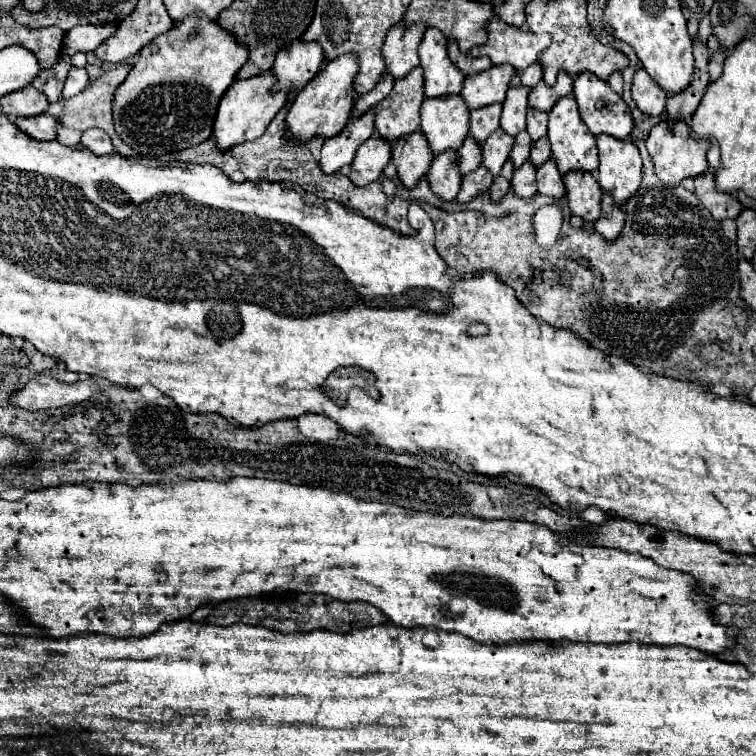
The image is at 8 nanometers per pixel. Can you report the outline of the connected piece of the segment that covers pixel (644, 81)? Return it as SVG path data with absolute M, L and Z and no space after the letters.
M638 69L632 83L632 99L646 115L660 115L666 109L666 91L652 81L646 69Z

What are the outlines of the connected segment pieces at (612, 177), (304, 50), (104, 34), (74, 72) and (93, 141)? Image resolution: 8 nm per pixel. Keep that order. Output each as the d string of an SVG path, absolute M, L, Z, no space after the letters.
M610 135L596 137L600 151L598 183L616 203L626 203L642 183L642 157L638 147L628 139Z
M296 39L290 43L290 47L282 49L280 55L276 55L276 63L272 71L278 77L278 83L274 89L302 89L314 75L320 71L324 63L324 51L318 41L302 41Z
M92 25L74 27L64 37L62 53L72 57L78 51L82 51L82 53L94 51L94 47L100 45L104 39L108 39L114 31L116 31L116 25L112 25L112 27L92 27Z
M72 67L70 73L68 73L68 79L64 83L64 89L62 89L62 99L70 99L78 93L82 93L88 85L88 73L86 69L76 69Z
M88 129L88 131L84 131L80 145L82 145L82 147L88 147L88 149L90 149L92 153L96 153L96 155L114 153L110 135L104 133L104 131L100 131L100 129Z

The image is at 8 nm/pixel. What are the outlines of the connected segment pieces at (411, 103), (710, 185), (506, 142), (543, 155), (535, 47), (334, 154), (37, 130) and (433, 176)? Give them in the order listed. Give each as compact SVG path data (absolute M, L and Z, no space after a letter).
M422 67L412 69L406 77L396 79L394 89L376 105L376 131L388 141L420 129L420 105L424 101Z
M708 169L700 177L694 179L696 183L696 195L702 201L702 205L712 213L716 219L734 219L740 215L742 205L732 193L722 193L716 189L714 183L714 171Z
M502 129L494 131L482 145L482 155L484 155L482 165L488 167L488 171L492 171L492 175L498 175L504 161L510 155L512 145L514 145L514 137L510 137Z
M542 137L538 141L532 143L532 153L530 153L530 161L540 167L542 163L546 163L550 159L550 141L548 137Z
M498 17L488 23L488 41L480 47L472 47L470 55L488 55L494 65L510 63L516 69L524 69L538 61L538 55L550 45L548 33L532 33L512 27Z
M366 111L348 121L348 125L336 135L324 141L320 167L324 173L340 171L350 165L358 147L374 135L374 111Z
M40 113L36 117L16 117L14 125L38 141L56 139L56 119L50 113Z
M444 151L434 157L428 171L428 181L432 191L444 201L452 201L460 191L462 175L456 159L458 159L456 151Z

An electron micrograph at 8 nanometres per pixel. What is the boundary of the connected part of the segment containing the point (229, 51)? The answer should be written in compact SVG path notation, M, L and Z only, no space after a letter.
M204 13L188 15L168 33L158 35L152 43L146 45L146 55L140 55L140 61L134 63L126 81L118 87L114 99L116 133L122 137L124 143L146 157L158 157L202 143L204 139L212 137L218 103L246 59L248 47L242 47L236 37L230 35L230 31L224 31L218 25L218 21L208 19Z

